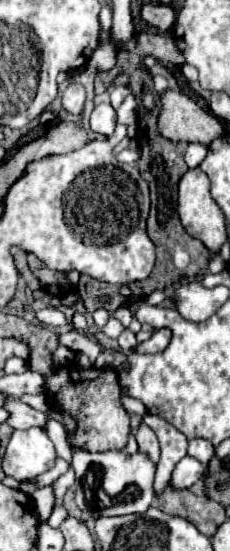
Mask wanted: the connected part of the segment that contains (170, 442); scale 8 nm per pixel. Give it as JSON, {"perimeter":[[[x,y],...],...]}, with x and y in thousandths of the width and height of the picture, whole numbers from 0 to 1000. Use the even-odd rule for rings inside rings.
{"perimeter":[[[622,753],[622,768],[648,771],[700,808],[700,833],[683,840],[683,862],[674,862],[674,902],[709,895],[717,880],[743,869],[743,855],[752,848],[813,826],[813,793],[796,786],[778,786],[752,771],[735,771],[717,760],[683,757],[683,753]]]}

